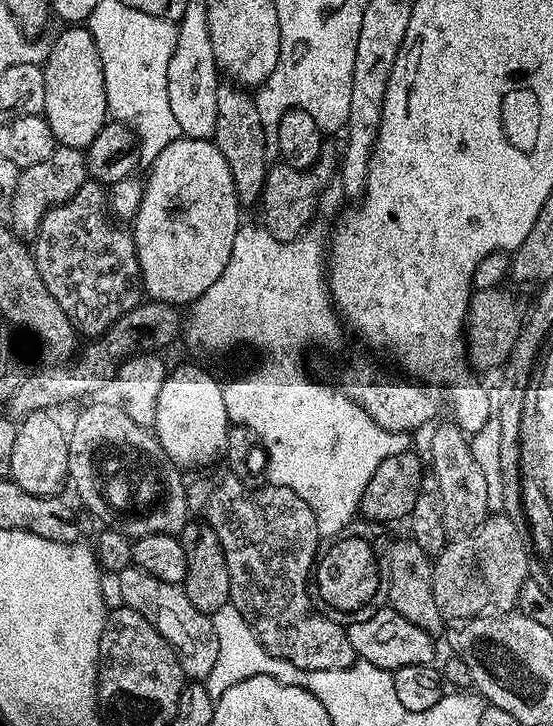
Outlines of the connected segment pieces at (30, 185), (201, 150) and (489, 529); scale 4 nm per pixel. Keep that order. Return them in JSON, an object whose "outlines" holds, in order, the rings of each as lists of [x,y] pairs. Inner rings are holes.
{"outlines":[[[[58,146],[46,162],[23,169],[18,178],[18,190],[14,190],[14,202],[10,213],[10,227],[21,238],[35,237],[42,218],[54,204],[65,204],[83,186],[87,175],[86,156],[79,147]]],[[[189,136],[170,142],[147,172],[142,206],[130,228],[138,250],[142,288],[153,301],[188,306],[218,282],[218,274],[230,262],[234,234],[242,223],[234,178],[215,142]]],[[[503,514],[489,515],[487,520],[482,522],[482,526],[478,526],[473,532],[468,532],[464,536],[458,536],[449,539],[445,544],[444,549],[440,551],[439,556],[435,557],[433,563],[433,592],[434,599],[438,604],[438,610],[441,614],[452,622],[463,622],[465,620],[473,620],[479,616],[502,616],[506,612],[511,612],[519,605],[520,591],[524,584],[529,583],[530,576],[528,576],[528,556],[530,557],[530,544],[526,539],[525,533],[518,526],[514,526],[514,522],[510,522],[510,518]]]]}

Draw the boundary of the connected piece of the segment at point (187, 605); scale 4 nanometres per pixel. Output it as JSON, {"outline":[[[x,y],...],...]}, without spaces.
{"outline":[[[131,566],[122,570],[118,580],[120,596],[124,599],[121,600],[123,607],[138,610],[142,618],[156,625],[162,638],[166,638],[168,645],[176,649],[184,675],[189,681],[207,681],[214,664],[218,662],[218,634],[214,634],[211,615],[198,610],[181,585],[162,582],[162,578],[154,578],[141,568]]]}

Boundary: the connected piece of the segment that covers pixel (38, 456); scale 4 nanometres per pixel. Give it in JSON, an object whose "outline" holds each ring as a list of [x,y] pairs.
{"outline":[[[48,410],[25,415],[17,425],[11,459],[10,478],[30,494],[39,497],[59,495],[69,479],[69,448],[65,427]]]}

